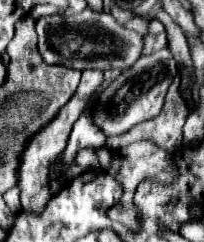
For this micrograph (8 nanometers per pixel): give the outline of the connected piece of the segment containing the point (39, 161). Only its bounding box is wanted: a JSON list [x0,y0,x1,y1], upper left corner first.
[16,69,102,211]

